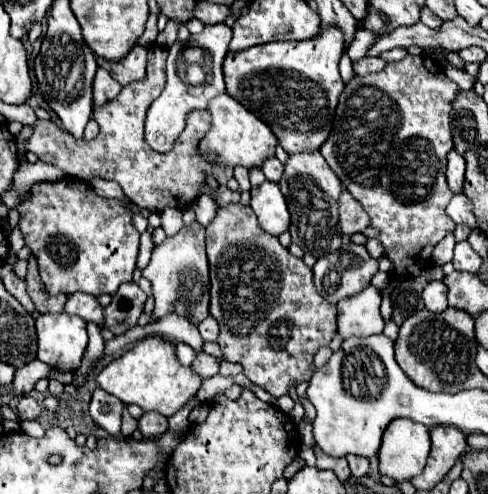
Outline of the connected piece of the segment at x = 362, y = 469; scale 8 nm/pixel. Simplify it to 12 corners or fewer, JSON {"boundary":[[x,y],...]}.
{"boundary":[[346,456],[352,476],[368,472],[368,458]]}

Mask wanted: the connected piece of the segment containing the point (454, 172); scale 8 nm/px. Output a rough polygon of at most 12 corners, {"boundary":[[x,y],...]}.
{"boundary":[[454,150],[448,154],[448,186],[462,192],[466,162]]}

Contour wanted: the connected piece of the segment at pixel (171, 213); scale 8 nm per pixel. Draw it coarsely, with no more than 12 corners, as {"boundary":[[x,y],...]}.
{"boundary":[[180,208],[160,212],[162,228],[174,236],[184,226]]}

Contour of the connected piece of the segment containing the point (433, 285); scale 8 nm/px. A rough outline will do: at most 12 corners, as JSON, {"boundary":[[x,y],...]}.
{"boundary":[[428,282],[422,298],[430,312],[448,308],[446,284]]}

